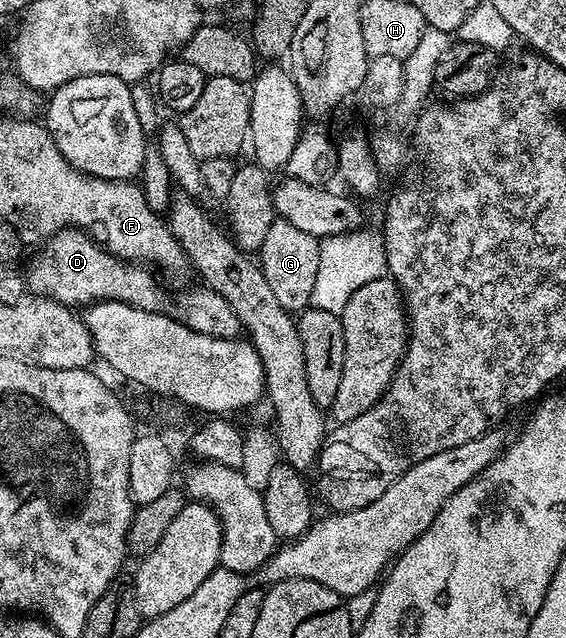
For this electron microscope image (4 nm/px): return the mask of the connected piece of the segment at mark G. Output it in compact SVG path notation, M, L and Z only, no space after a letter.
M277 218L266 232L266 241L262 241L258 252L258 262L266 277L274 298L282 304L282 309L290 313L299 313L309 306L314 293L314 280L318 277L320 260L320 240L302 233L302 229L290 225L290 221Z

